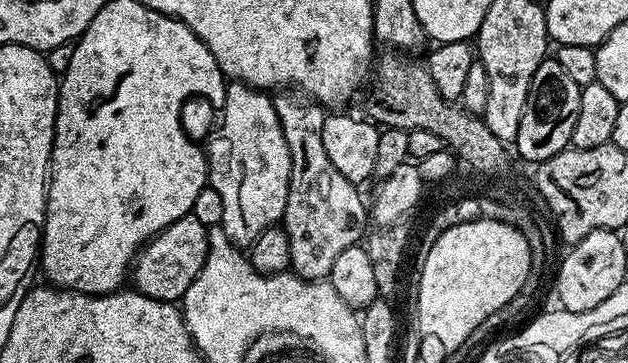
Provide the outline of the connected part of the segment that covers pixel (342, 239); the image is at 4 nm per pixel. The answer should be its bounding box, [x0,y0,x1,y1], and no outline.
[273,90,368,280]

